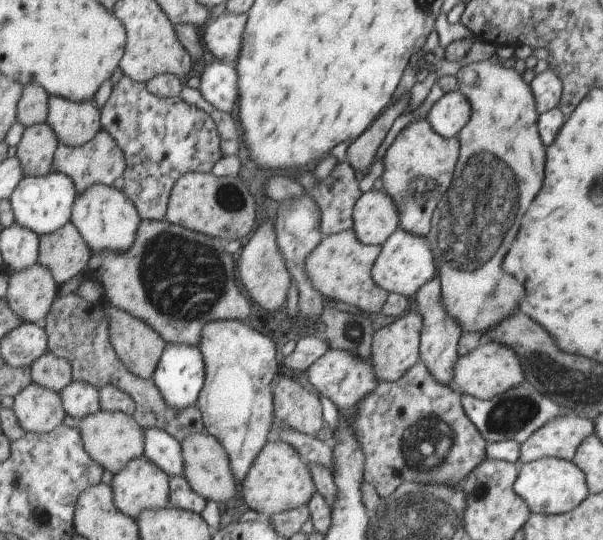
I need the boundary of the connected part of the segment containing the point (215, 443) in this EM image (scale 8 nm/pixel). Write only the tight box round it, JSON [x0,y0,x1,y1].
[179,431,238,504]

